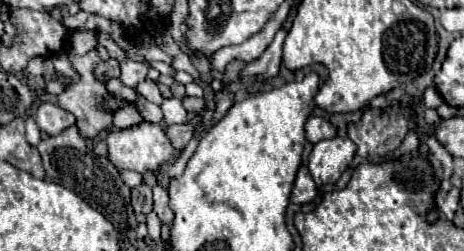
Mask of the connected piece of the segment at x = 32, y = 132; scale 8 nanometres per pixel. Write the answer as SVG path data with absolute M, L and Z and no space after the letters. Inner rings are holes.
M32 116L26 118L26 140L28 140L32 146L36 146L36 144L40 142L40 130L38 130L38 126L36 126L36 122L34 122Z

